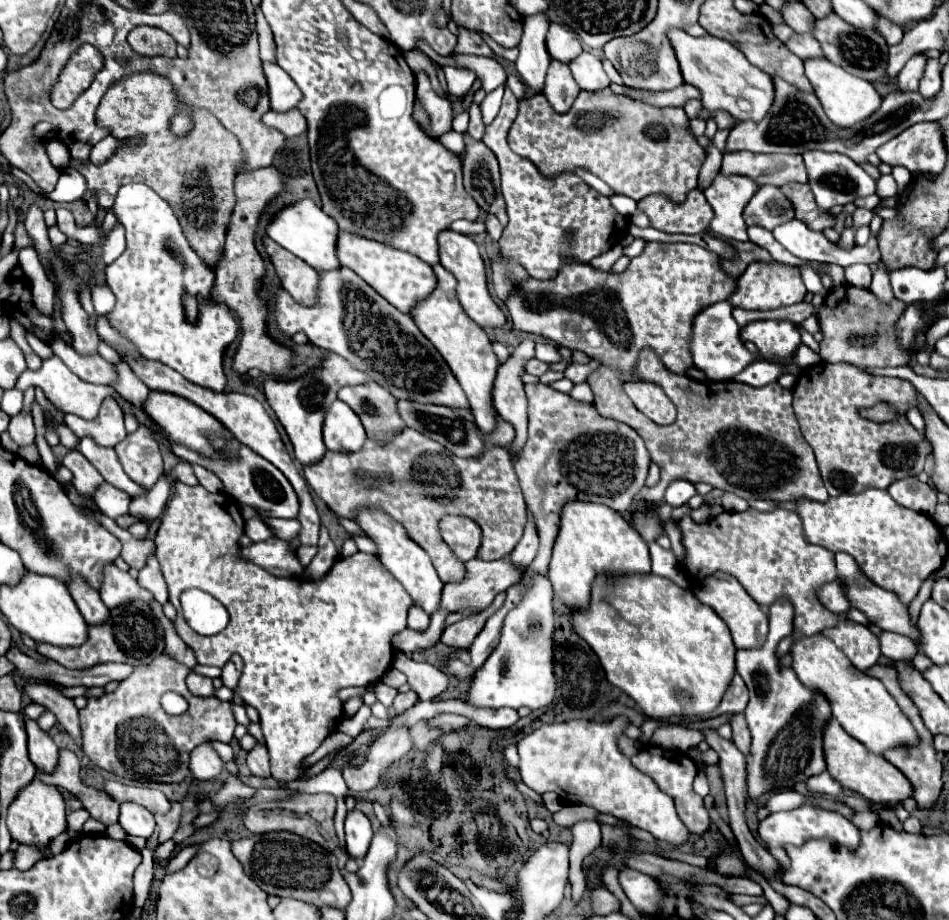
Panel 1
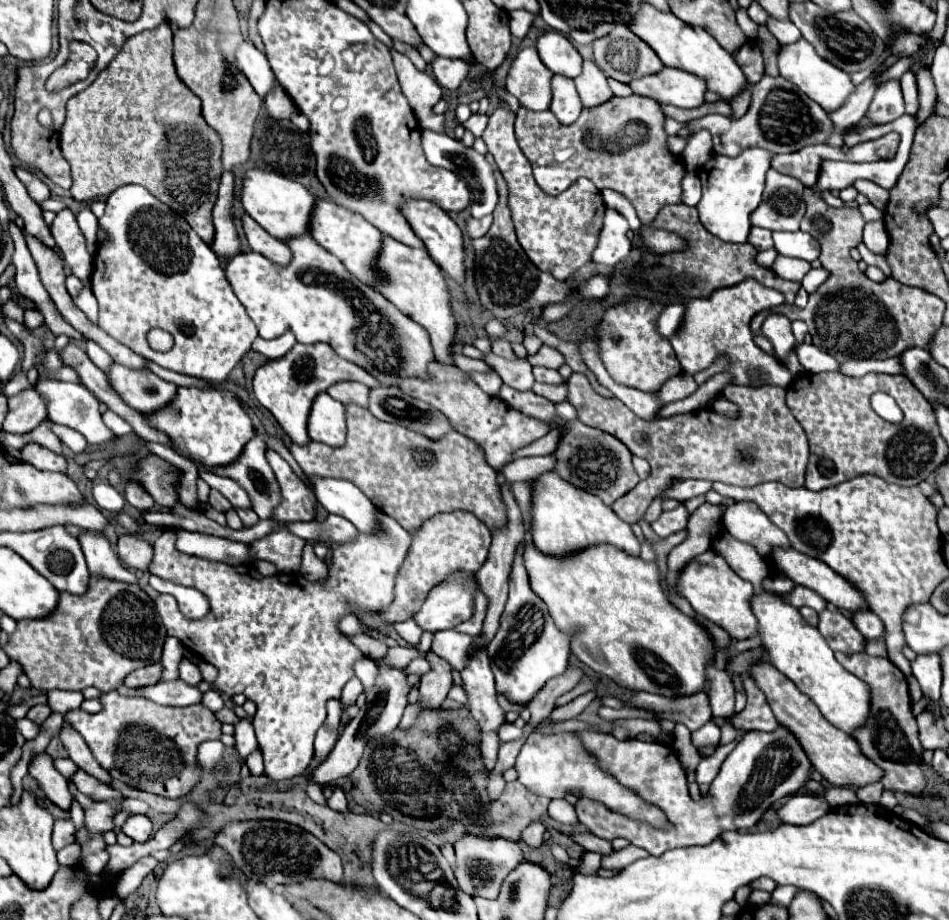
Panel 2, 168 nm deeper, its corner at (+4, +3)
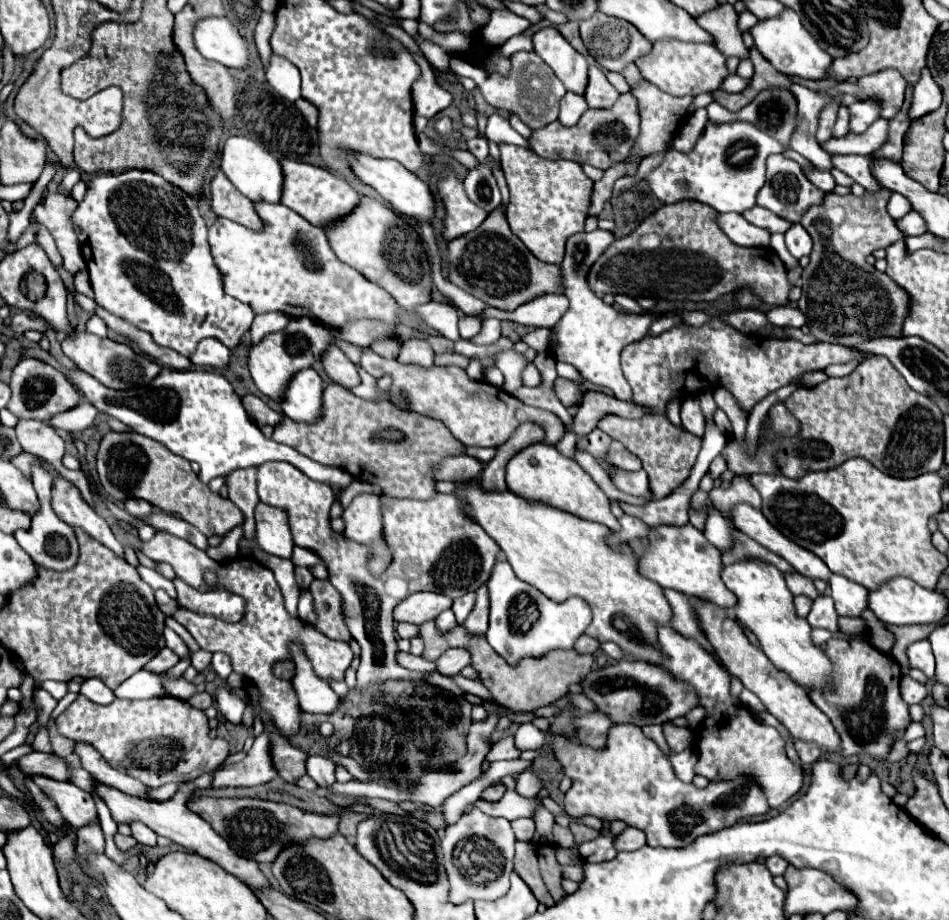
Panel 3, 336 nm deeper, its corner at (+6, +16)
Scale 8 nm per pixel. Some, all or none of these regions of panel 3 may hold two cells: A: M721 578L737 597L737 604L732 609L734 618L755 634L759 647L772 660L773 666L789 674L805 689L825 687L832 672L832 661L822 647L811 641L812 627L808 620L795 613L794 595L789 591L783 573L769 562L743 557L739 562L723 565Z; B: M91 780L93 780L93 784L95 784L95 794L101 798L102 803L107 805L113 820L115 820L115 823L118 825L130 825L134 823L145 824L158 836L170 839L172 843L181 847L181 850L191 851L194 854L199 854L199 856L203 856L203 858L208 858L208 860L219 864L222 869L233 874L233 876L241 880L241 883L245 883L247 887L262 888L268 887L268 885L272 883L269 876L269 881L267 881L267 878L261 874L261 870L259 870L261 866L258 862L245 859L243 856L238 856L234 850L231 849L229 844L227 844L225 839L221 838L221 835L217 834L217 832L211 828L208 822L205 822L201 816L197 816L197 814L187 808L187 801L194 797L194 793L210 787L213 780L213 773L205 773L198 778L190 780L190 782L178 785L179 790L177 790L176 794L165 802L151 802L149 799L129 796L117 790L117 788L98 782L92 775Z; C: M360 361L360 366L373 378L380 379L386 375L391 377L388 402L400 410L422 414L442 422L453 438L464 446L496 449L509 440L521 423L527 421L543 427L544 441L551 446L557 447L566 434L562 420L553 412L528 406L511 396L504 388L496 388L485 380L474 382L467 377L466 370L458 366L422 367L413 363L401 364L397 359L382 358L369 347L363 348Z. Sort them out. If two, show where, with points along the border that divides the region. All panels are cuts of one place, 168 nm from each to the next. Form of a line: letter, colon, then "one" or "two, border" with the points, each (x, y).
A: one
B: one
C: one

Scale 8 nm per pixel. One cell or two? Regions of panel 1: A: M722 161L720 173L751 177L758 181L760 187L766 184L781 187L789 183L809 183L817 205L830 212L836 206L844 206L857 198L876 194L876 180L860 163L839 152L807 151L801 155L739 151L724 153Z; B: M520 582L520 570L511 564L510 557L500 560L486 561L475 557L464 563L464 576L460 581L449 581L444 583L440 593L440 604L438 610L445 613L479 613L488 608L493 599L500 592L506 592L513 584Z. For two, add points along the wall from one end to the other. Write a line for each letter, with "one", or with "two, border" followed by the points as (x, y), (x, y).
A: two, border (802, 155), (806, 169), (809, 182)
B: one

